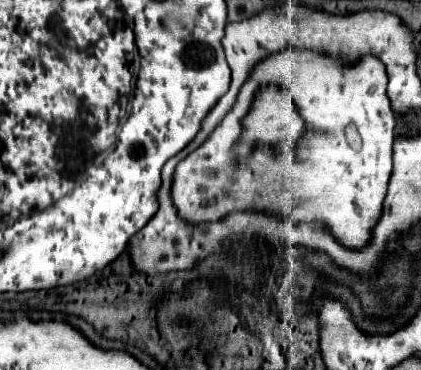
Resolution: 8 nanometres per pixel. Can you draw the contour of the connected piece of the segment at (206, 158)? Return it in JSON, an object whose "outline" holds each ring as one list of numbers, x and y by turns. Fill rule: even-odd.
{"outline":[[287,47,279,53,267,55,251,69,233,109,221,119,207,141,177,165,171,183,173,207,177,209,179,217,185,219,185,223,213,223,215,219,219,221,233,211,259,211,265,215,277,215,293,225,317,221,339,245,347,249,363,249,369,245,373,229,383,215,383,201,393,173,393,141,395,113,387,97,387,71,385,65,375,59,375,55,363,55,355,63,345,63,343,59,333,59,317,51],[265,83,287,89,299,107,299,115,303,115,303,121,309,125,309,133,299,145,299,161,289,155,277,155,267,147,259,147,247,157,245,165,233,167,231,155,243,131,241,119,251,109,255,91]]}

